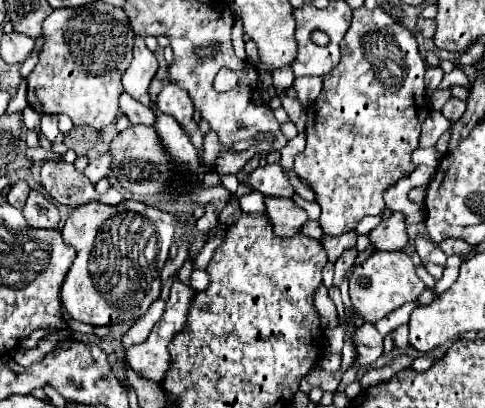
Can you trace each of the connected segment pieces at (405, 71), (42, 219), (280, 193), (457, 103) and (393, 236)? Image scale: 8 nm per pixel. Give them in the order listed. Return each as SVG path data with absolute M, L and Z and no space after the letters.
M361 6L353 10L353 22L341 40L341 62L323 76L323 90L309 106L307 146L293 166L299 180L313 190L315 202L321 206L319 224L327 236L341 236L355 230L363 216L381 214L385 210L383 192L415 170L411 152L419 148L421 126L429 116L423 82L425 70L427 66L417 50L415 36L393 16L383 8L367 10Z
M31 192L27 204L23 208L23 216L31 228L57 228L59 226L59 210L57 206L45 198L41 192Z
M279 162L267 164L265 168L255 168L241 182L247 184L253 192L261 192L263 196L275 196L275 198L291 198L293 196L293 188L285 180Z
M453 96L441 108L441 114L451 122L457 122L463 116L463 112L465 112L465 102L459 100L459 98L453 98Z
M395 212L389 220L379 222L369 232L371 244L375 250L403 250L407 246L407 232L405 232L405 218L403 214Z

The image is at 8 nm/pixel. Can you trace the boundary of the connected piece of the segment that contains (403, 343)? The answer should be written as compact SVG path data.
M403 324L403 326L399 326L395 332L393 332L393 344L397 346L397 348L407 348L409 346L409 340L407 340L407 332L409 332L409 328L407 328L407 324Z

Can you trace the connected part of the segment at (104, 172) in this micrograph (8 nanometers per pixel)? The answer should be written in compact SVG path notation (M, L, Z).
M105 152L103 156L99 156L99 158L95 158L93 162L87 164L87 168L83 170L83 174L89 178L89 182L97 184L101 178L109 176L109 172L111 172L109 166L111 166L111 156L109 156L109 152Z

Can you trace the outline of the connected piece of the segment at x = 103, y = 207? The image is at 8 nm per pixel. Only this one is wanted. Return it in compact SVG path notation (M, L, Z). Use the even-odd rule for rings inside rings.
M123 200L117 206L89 202L75 208L61 234L77 250L65 284L61 284L61 306L79 322L91 326L113 326L137 320L147 312L161 292L161 270L169 258L177 222L171 214L137 200Z

